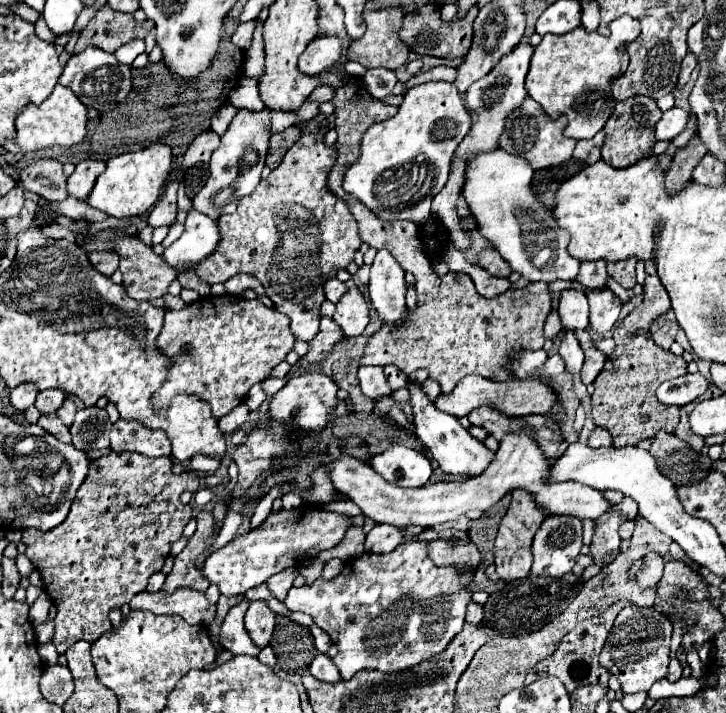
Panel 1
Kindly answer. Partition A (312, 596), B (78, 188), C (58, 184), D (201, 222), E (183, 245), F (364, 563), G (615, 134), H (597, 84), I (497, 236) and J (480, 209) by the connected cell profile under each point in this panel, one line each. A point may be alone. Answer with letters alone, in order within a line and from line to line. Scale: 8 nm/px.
A F
B
C
D E
G
H
I J

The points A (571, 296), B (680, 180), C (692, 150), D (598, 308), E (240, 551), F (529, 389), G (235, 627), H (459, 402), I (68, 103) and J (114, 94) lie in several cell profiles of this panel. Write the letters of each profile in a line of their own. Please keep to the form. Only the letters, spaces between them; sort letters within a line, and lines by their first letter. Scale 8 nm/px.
A
B C
D
E
F H
G
I
J

